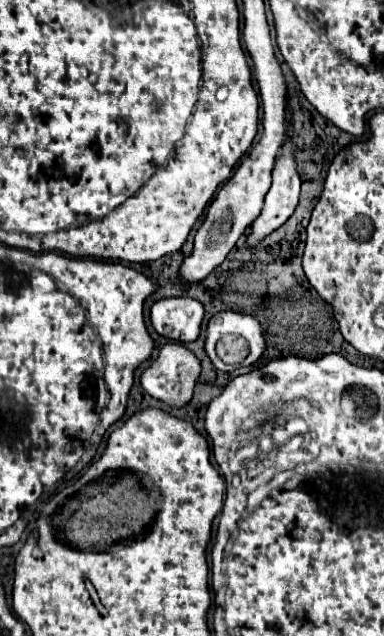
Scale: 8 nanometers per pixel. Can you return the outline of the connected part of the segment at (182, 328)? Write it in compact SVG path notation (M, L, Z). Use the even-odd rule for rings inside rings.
M191 297L161 299L151 307L153 329L161 337L179 343L191 343L199 339L203 315L203 305Z

